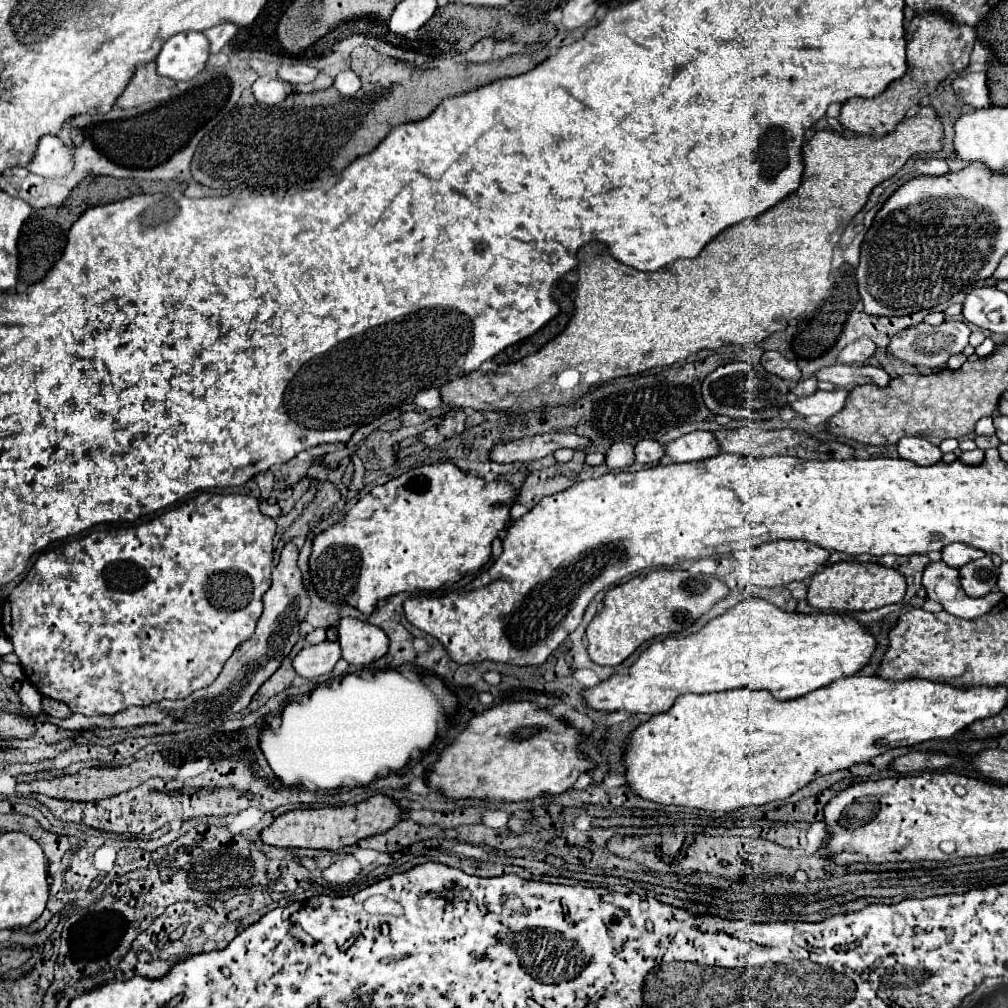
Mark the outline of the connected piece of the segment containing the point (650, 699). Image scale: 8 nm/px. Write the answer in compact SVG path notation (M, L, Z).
M748 597L736 607L728 609L724 615L712 619L702 631L690 637L668 637L664 641L652 643L626 673L616 673L608 681L584 689L584 699L592 709L650 715L668 711L674 705L676 697L686 693L716 693L740 687L766 689L776 699L786 701L812 693L838 679L854 677L870 663L876 647L878 639L850 615L788 613L764 599Z

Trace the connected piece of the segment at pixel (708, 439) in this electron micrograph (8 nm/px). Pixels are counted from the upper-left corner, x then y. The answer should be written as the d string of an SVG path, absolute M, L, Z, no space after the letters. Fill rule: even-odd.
M692 431L692 433L672 441L666 447L666 455L676 463L702 461L702 459L716 457L718 453L722 453L720 445L718 445L714 433L710 433L710 431Z

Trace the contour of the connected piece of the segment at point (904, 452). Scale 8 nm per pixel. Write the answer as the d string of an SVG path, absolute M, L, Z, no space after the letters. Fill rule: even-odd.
M904 437L896 447L902 459L910 459L916 465L934 465L942 459L942 451L920 437Z

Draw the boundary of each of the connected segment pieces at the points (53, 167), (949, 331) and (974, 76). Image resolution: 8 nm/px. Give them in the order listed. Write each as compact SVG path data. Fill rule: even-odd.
M44 135L38 143L36 157L28 165L28 171L50 177L50 179L62 179L74 169L74 155L72 147L66 145L56 135Z
M944 321L934 329L932 329L932 325L920 323L920 325L914 325L914 327L908 327L908 329L900 331L896 337L892 337L886 351L894 359L900 359L904 363L926 365L930 369L938 369L938 367L944 367L948 363L950 355L964 351L964 347L968 345L968 337L970 337L970 327L966 327L963 322Z
M966 73L966 75L960 75L952 81L952 87L954 91L958 93L958 97L976 107L976 109L982 109L982 107L990 107L990 91L986 87L986 73Z

